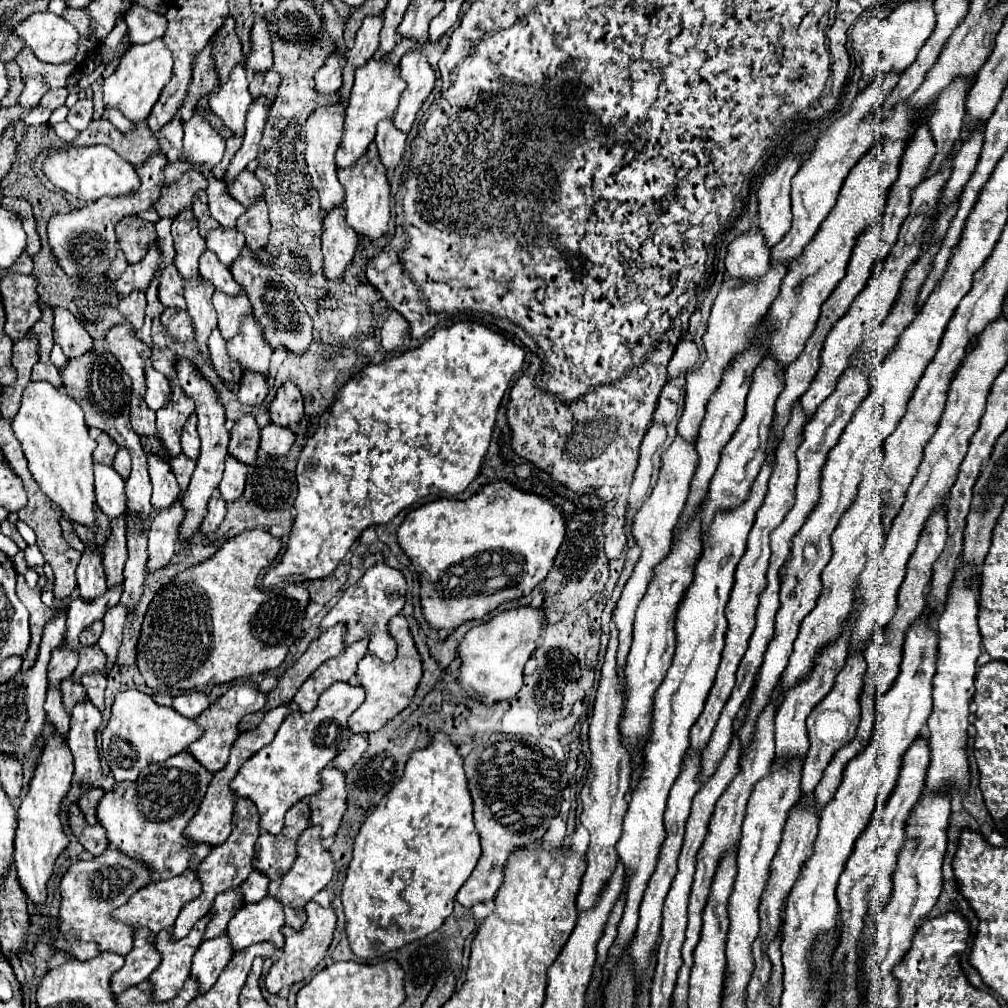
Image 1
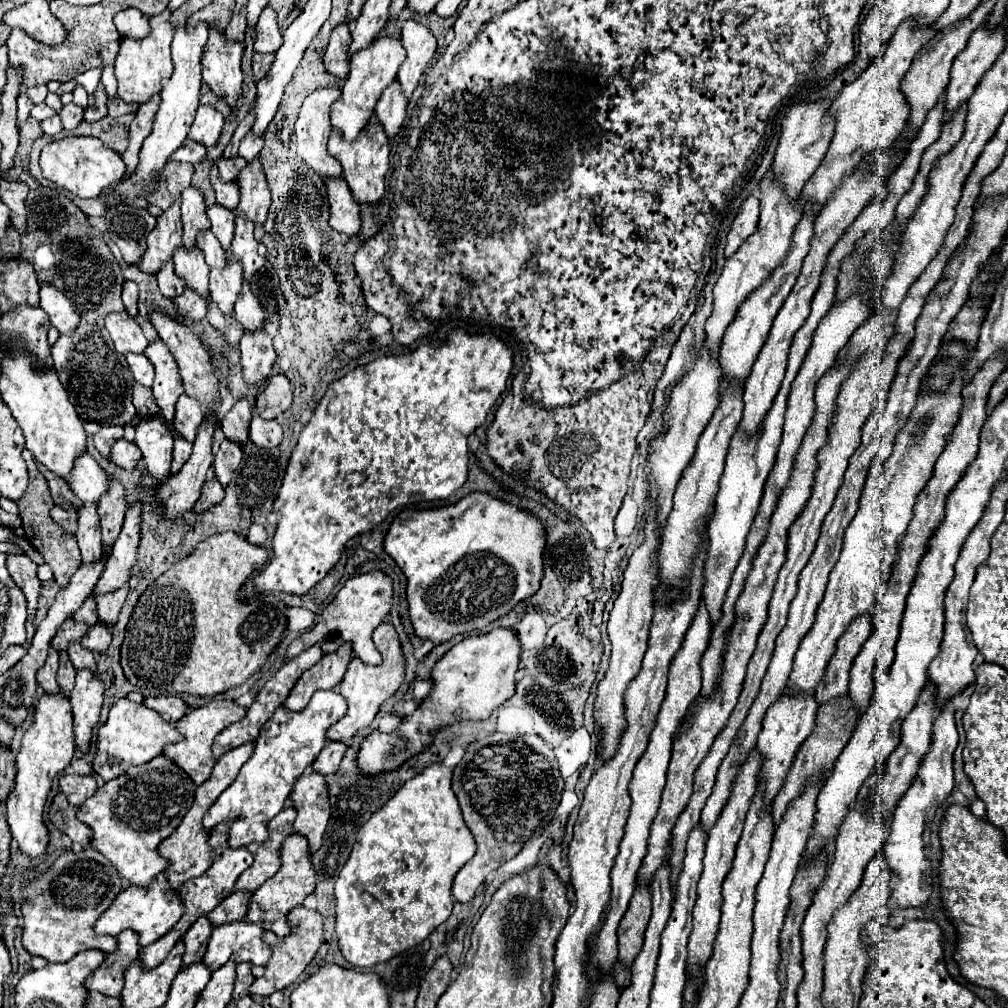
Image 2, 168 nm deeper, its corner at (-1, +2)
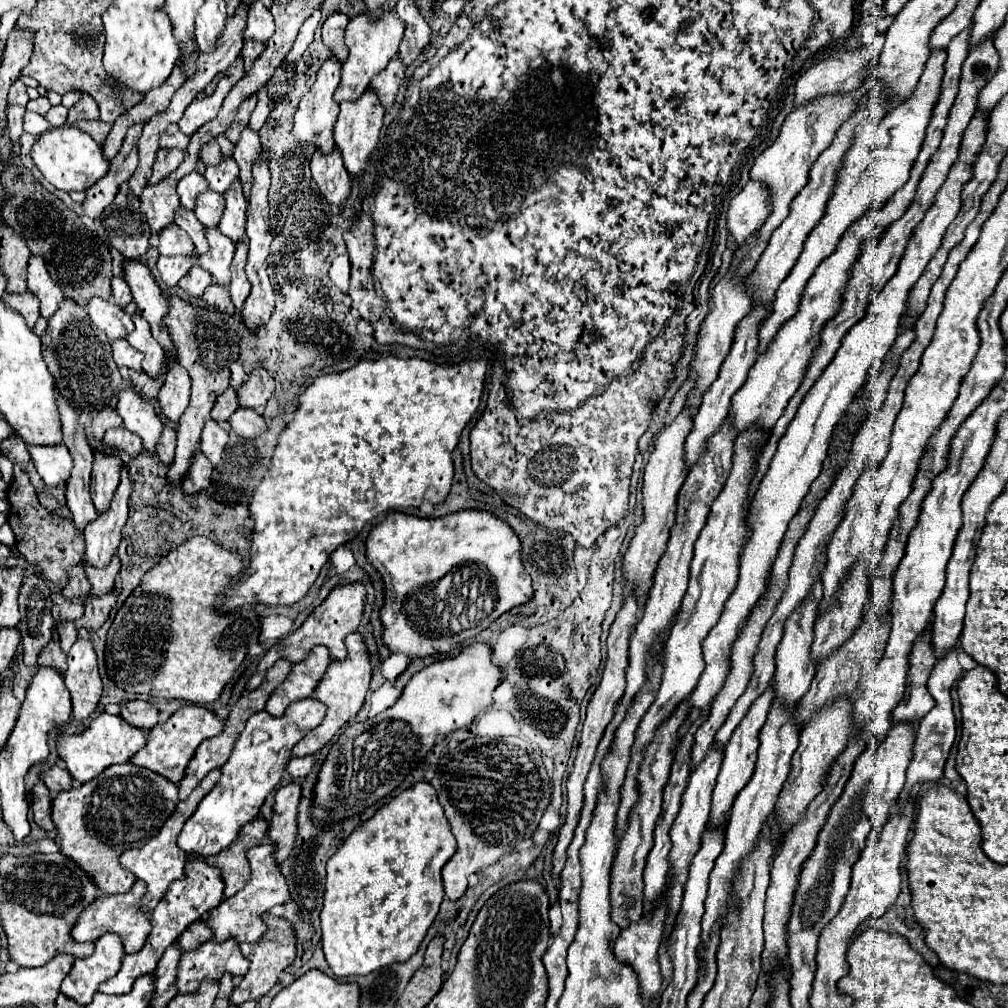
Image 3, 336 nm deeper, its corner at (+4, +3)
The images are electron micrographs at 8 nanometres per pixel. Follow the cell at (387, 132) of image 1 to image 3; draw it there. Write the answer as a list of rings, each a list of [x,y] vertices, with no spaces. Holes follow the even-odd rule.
[[[398,55],[394,59],[390,59],[390,63],[386,65],[386,69],[382,69],[378,75],[374,75],[374,79],[370,81],[370,85],[376,89],[380,103],[384,107],[392,107],[394,99],[396,99],[396,91],[398,85],[404,79],[404,71],[406,65],[402,63],[402,59],[398,59]]]

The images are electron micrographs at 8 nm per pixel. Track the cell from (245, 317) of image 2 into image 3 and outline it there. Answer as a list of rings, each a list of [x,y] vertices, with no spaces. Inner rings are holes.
[[[242,237],[236,243],[236,253],[234,253],[234,261],[232,261],[232,283],[230,283],[230,295],[232,295],[232,303],[240,309],[246,301],[246,297],[250,295],[250,281],[246,279],[246,237]]]

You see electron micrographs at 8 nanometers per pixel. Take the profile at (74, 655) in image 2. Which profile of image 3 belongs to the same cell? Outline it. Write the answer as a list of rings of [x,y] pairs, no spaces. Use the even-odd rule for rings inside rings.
[[[62,621],[62,623],[58,623],[58,635],[60,635],[60,645],[62,645],[64,653],[68,653],[70,647],[72,647],[72,643],[74,643],[76,637],[78,637],[74,623],[72,623],[72,621]]]

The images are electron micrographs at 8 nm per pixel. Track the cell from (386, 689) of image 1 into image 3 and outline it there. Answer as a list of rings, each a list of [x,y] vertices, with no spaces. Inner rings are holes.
[[[350,633],[346,637],[346,651],[348,651],[348,657],[342,661],[332,661],[314,691],[314,697],[326,705],[326,717],[314,731],[310,731],[306,735],[306,739],[302,739],[302,743],[298,743],[298,747],[294,747],[294,757],[306,757],[306,755],[314,755],[316,751],[320,751],[320,747],[330,743],[332,737],[340,731],[340,727],[346,725],[364,705],[364,695],[368,691],[372,667],[368,661],[368,653],[366,653],[362,635]]]

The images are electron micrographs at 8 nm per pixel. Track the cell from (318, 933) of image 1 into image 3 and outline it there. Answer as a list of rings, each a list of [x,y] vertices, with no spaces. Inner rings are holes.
[[[264,913],[262,921],[266,923],[266,935],[262,935],[258,943],[240,943],[240,951],[250,961],[250,969],[230,995],[230,1003],[234,1005],[240,1005],[244,1001],[258,1001],[260,997],[264,997],[272,989],[272,985],[278,981],[278,975],[296,957],[296,937],[294,937],[292,927],[282,917],[272,917],[270,913]]]

